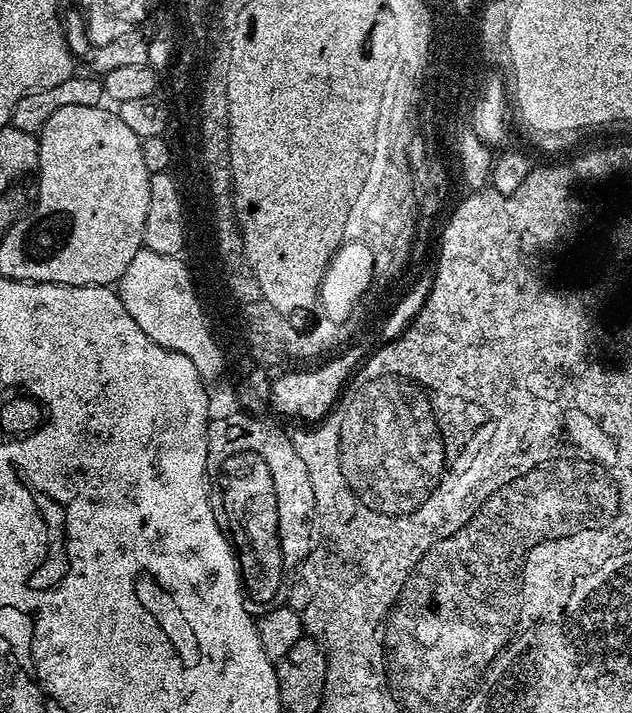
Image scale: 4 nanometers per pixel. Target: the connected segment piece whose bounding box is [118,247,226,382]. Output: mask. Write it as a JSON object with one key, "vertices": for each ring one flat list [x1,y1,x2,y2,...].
{"vertices":[[143,247,138,254,134,254,134,258,130,258,130,266,126,266,120,276,120,301,122,306,126,306,126,314,130,314,134,322,138,322,142,334,146,334,166,350,190,358,198,374,205,381,212,382,215,376,223,374,224,366,226,368,226,352,222,345,209,339,200,308,196,305,188,283,189,274,178,257,154,254,154,250]]}

